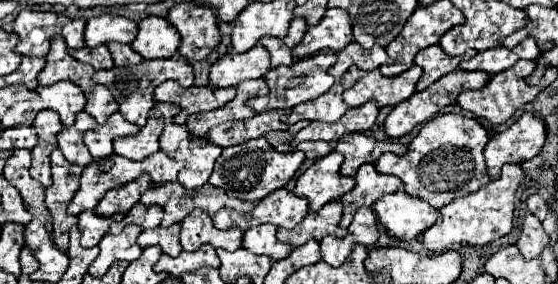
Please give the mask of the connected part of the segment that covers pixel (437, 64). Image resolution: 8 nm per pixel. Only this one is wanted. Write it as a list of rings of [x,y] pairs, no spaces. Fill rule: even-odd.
[[[429,46],[421,50],[415,58],[415,64],[423,68],[423,76],[417,82],[417,90],[425,90],[433,82],[437,82],[441,76],[453,72],[461,60],[469,60],[475,52],[467,52],[465,56],[447,56],[439,46]]]

